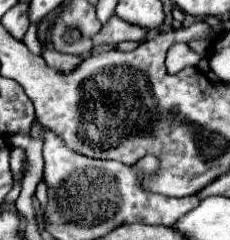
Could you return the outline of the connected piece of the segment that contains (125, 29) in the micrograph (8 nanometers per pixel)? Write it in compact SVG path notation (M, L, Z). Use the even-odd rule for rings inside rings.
M112 16L108 20L108 24L102 26L102 30L92 38L92 42L98 46L98 44L118 44L118 42L124 42L124 40L144 40L148 34L146 28L140 28L140 26L134 26L134 24L128 24L124 20L120 20L118 16Z

